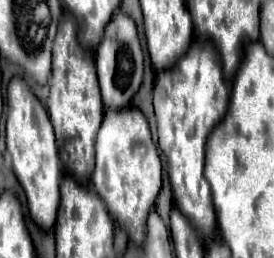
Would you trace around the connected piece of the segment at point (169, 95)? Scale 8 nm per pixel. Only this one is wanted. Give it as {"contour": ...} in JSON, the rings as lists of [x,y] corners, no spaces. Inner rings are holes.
{"contour":[[[198,41],[190,45],[172,69],[160,71],[154,83],[154,111],[158,123],[158,145],[166,155],[174,205],[190,221],[196,233],[206,241],[216,233],[216,213],[212,207],[210,185],[204,177],[204,149],[210,131],[224,119],[228,111],[230,89],[218,73],[218,61],[210,49],[202,49]]]}

